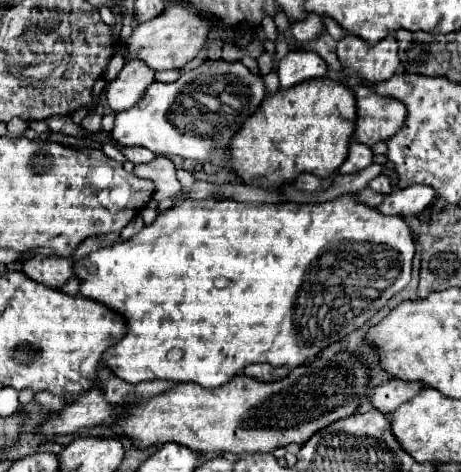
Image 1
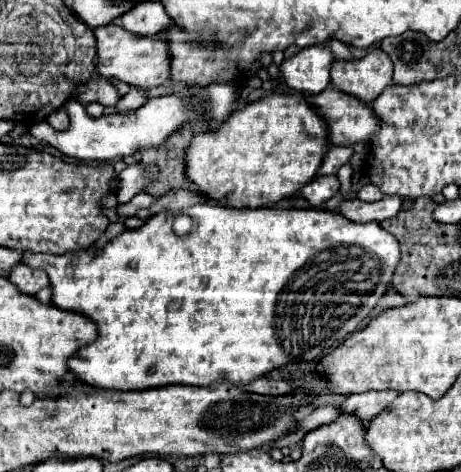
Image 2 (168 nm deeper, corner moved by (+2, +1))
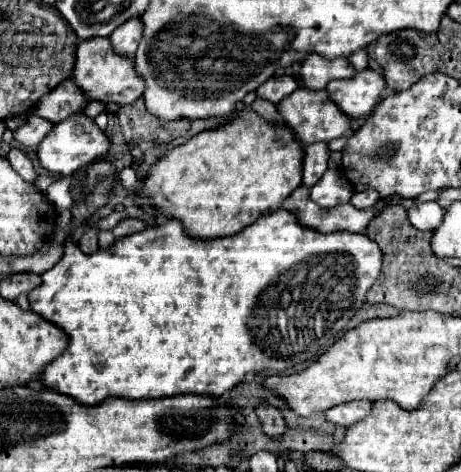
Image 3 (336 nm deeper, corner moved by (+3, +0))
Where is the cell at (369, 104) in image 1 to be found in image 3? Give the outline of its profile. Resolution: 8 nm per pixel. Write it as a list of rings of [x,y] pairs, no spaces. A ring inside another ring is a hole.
[[[297,88],[293,94],[283,98],[277,104],[277,110],[287,126],[293,128],[295,136],[303,144],[313,144],[313,142],[331,142],[341,136],[353,134],[351,130],[351,118],[343,114],[335,102],[331,102],[327,90],[307,90],[307,88]]]

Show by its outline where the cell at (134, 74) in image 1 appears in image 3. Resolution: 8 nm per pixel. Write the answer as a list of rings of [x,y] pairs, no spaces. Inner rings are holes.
[[[71,78],[61,82],[57,88],[53,88],[47,96],[43,96],[35,108],[35,114],[41,118],[47,118],[51,122],[61,122],[71,114],[83,112],[83,108],[87,106],[87,98],[83,94],[83,90],[79,90]]]

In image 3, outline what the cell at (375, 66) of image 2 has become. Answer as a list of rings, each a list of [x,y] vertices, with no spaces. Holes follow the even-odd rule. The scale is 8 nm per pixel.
[[[365,68],[353,78],[331,80],[325,90],[345,114],[349,114],[351,118],[359,118],[367,116],[377,106],[385,90],[385,80],[377,70]]]

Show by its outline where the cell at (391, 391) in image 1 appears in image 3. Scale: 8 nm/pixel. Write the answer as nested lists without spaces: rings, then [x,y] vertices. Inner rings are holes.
[[[353,400],[353,402],[347,402],[347,404],[339,404],[331,410],[325,412],[327,420],[333,422],[333,424],[339,424],[339,426],[353,426],[355,422],[363,420],[369,412],[371,412],[371,406],[373,402],[367,402],[367,400]]]

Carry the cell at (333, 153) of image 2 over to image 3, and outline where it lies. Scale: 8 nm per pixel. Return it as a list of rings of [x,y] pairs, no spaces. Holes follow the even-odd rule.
[[[317,142],[317,144],[309,144],[305,146],[305,158],[303,158],[303,184],[307,188],[311,188],[327,170],[327,162],[329,162],[329,146],[325,142]]]

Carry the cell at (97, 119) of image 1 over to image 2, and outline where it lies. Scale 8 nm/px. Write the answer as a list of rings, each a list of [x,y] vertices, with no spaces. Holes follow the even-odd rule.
[[[60,107],[60,109],[56,109],[52,115],[48,115],[48,119],[46,119],[46,123],[50,123],[54,129],[66,129],[68,127],[68,115],[66,115],[66,111],[64,111],[64,107]]]

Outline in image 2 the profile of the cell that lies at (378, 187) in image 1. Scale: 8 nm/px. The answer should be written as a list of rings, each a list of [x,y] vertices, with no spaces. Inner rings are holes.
[[[364,185],[358,193],[356,193],[356,197],[360,199],[360,201],[376,201],[376,199],[380,199],[380,197],[384,197],[382,193],[380,193],[380,189],[376,187],[376,185]]]

